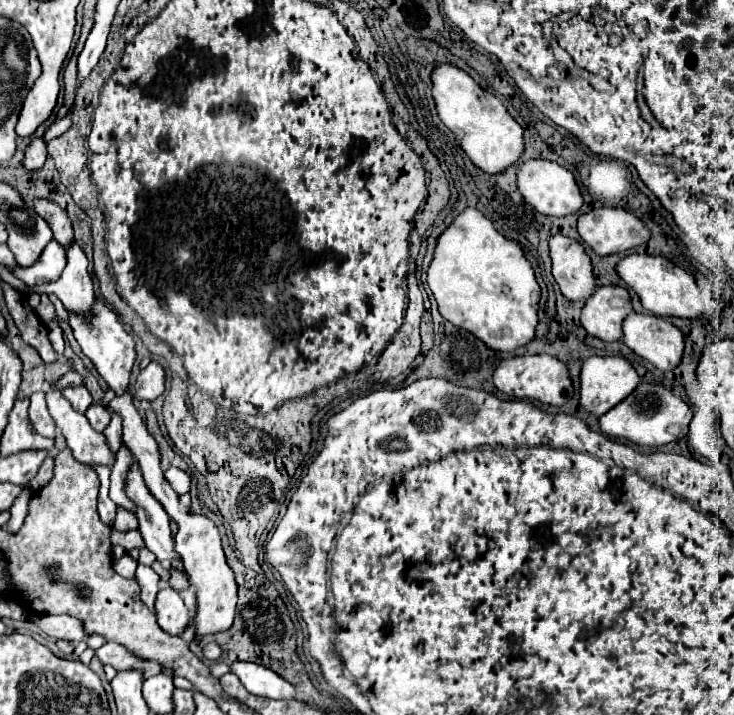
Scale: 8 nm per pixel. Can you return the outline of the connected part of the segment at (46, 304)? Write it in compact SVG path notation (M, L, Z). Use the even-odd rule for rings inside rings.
M41 294L40 297L40 305L34 311L36 312L40 320L42 320L42 322L50 322L52 318L55 318L57 316L55 308L47 295Z

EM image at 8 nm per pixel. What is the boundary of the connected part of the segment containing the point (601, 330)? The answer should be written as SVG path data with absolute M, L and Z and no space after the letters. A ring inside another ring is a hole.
M598 286L584 302L580 322L584 330L604 342L622 338L622 320L632 312L628 290L622 286Z

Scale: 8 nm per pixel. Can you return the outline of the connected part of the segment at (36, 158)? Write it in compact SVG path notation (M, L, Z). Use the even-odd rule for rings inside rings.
M32 138L32 142L26 146L26 158L24 158L24 166L28 170L36 170L44 164L46 160L46 142L44 138Z

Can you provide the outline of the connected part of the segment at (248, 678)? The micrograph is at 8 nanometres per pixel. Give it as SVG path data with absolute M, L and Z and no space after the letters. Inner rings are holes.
M232 662L230 672L240 678L250 694L266 698L294 698L294 688L272 670L254 662Z

